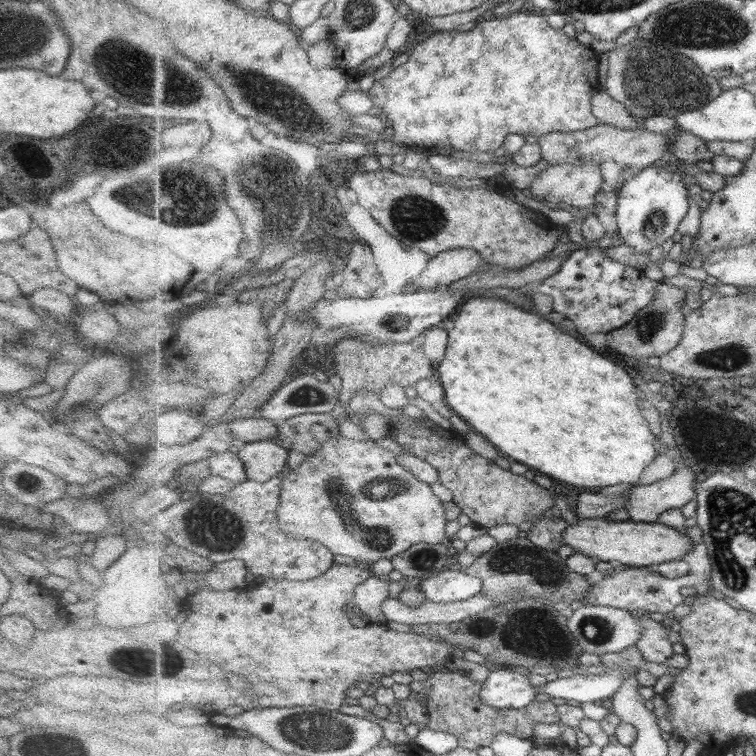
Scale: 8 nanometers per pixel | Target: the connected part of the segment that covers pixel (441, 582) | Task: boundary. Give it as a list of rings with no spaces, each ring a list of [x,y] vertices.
[[[446,569],[422,580],[420,588],[426,601],[448,604],[477,596],[483,590],[483,582],[463,570]]]

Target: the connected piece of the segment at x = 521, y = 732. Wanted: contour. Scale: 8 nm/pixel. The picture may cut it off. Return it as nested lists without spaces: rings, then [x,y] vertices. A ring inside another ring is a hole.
[[[429,671],[429,678],[421,682],[413,682],[409,684],[409,687],[412,694],[426,696],[425,705],[430,713],[429,731],[439,730],[454,734],[461,740],[461,746],[469,750],[476,750],[481,746],[491,747],[497,735],[502,732],[517,738],[532,739],[535,725],[560,722],[558,706],[551,701],[541,703],[533,701],[527,708],[521,710],[489,706],[480,699],[480,690],[483,685],[483,681],[467,678],[458,672],[431,673]]]

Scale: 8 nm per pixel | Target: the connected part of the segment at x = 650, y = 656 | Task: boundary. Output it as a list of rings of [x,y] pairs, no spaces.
[[[642,613],[637,614],[637,617],[642,626],[642,635],[635,645],[641,652],[644,662],[666,664],[669,662],[669,658],[675,656],[669,626],[663,626],[662,621],[656,622],[645,618]]]

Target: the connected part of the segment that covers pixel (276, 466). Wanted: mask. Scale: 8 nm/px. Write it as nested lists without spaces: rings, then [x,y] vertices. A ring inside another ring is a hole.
[[[272,441],[251,442],[239,446],[247,476],[255,482],[269,482],[287,472],[289,452]]]

